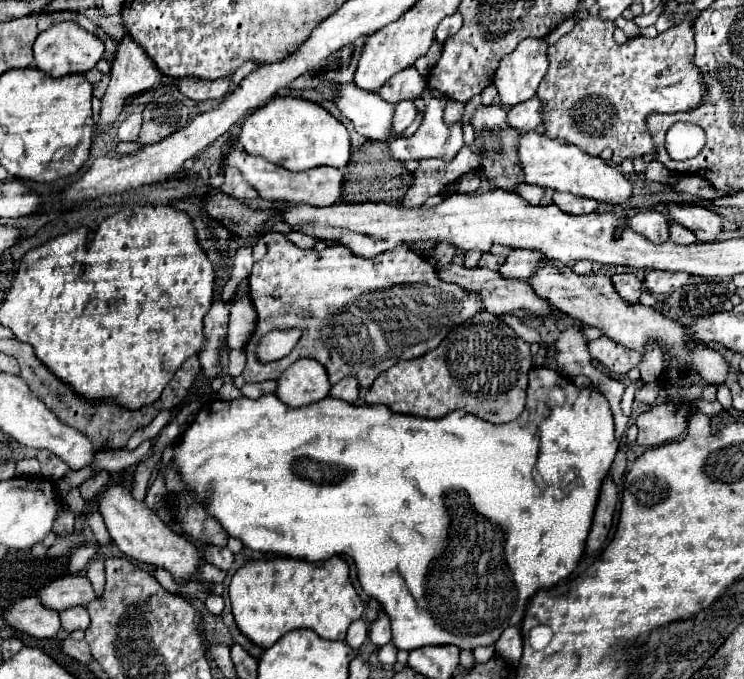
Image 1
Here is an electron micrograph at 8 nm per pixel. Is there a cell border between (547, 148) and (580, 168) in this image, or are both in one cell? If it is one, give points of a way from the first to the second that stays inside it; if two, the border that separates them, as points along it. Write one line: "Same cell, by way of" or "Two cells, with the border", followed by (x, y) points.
Same cell, by way of (568, 153)

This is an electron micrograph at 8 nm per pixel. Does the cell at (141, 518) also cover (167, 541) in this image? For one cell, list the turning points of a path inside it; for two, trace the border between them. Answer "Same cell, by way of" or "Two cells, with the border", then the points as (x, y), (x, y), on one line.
Same cell, by way of (156, 531)

